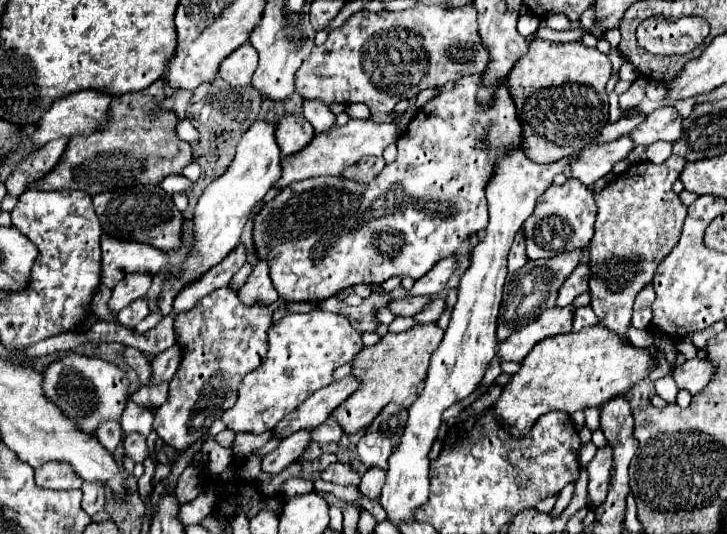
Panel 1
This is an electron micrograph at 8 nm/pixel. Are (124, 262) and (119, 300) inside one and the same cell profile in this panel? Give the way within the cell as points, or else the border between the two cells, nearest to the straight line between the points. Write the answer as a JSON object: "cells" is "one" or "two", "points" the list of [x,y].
{"cells":"two","points":[[113,290],[114,287],[122,279],[124,279],[126,275],[132,273],[151,273],[153,276]]}

